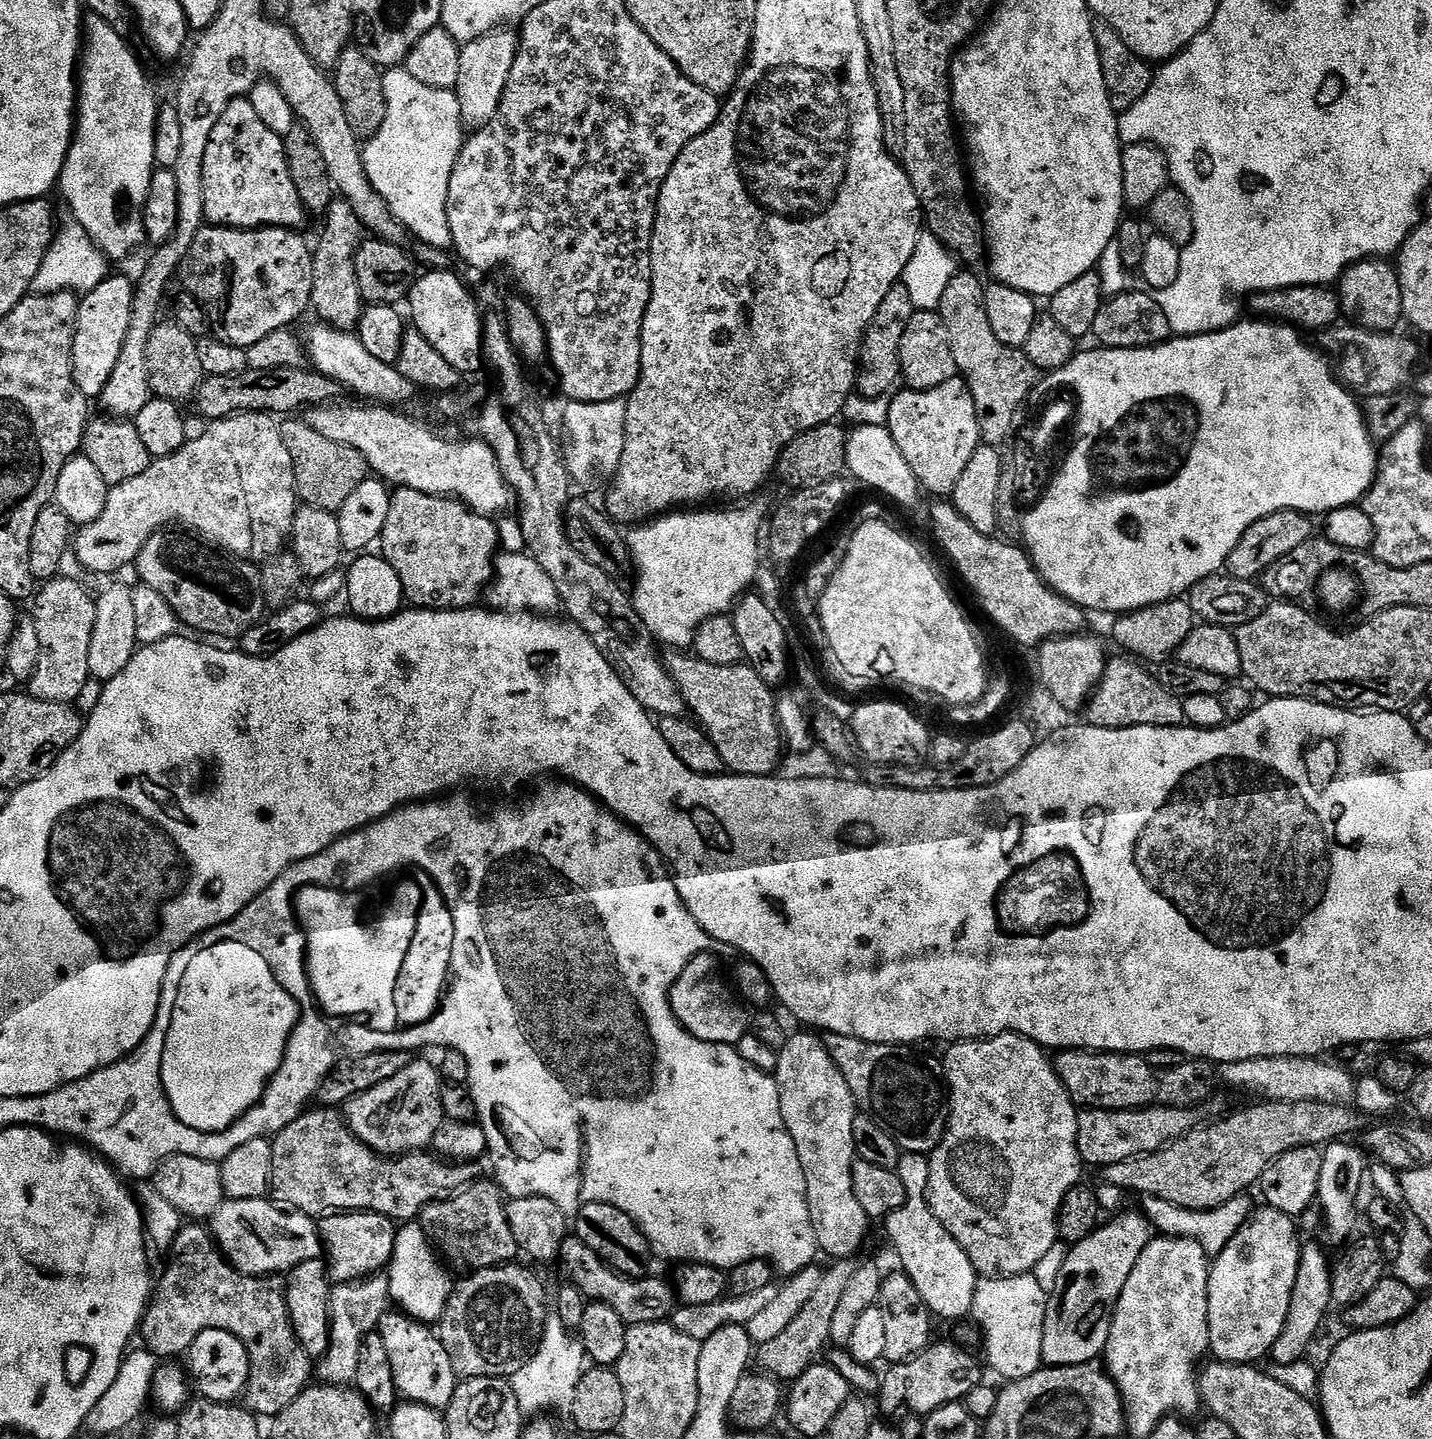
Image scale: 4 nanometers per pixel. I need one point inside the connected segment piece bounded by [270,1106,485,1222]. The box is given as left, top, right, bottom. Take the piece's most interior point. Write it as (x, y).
(320, 1167)

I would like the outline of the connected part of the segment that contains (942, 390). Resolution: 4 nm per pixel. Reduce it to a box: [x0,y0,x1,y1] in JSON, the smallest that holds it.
[887,378,982,498]

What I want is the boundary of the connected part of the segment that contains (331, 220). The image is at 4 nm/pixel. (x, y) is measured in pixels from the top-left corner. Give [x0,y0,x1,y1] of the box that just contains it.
[310,198,366,330]

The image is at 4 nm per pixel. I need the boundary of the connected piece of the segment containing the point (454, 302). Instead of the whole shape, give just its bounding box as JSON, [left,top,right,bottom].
[406,270,484,374]

